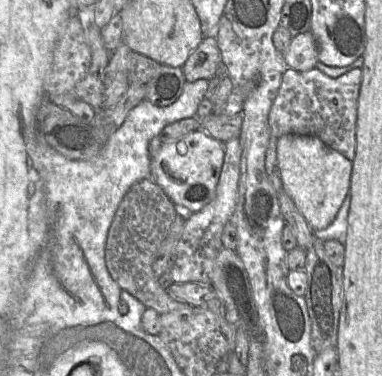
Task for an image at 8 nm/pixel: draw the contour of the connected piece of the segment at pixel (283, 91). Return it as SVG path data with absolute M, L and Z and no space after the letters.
M288 68L269 112L270 139L278 139L283 134L315 136L353 162L362 78L362 69L352 69L340 77L331 78L317 68L307 71Z

